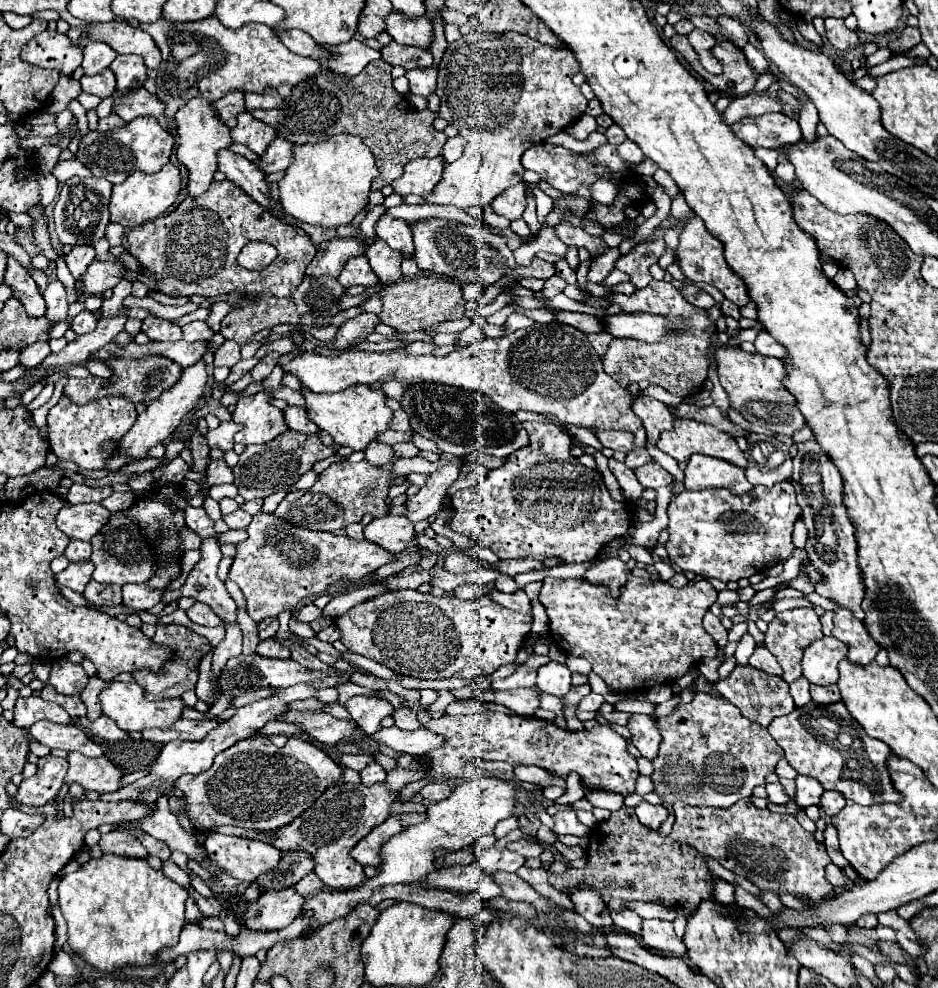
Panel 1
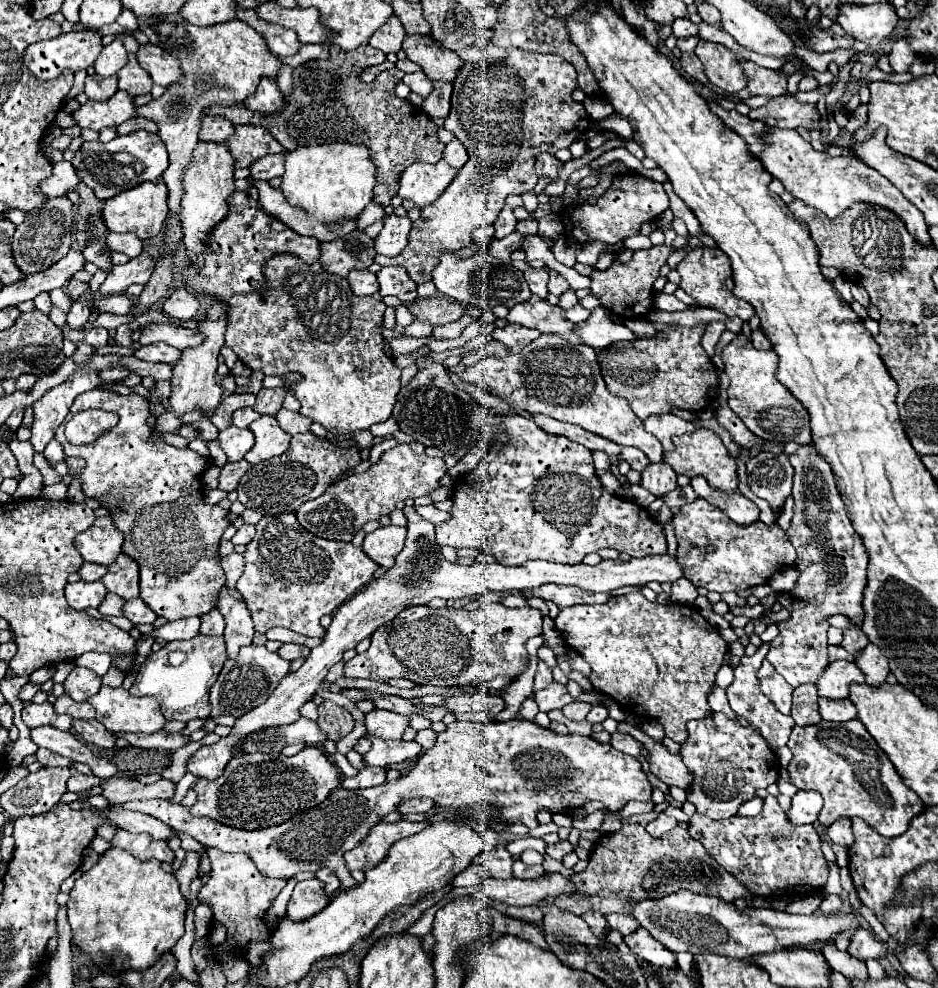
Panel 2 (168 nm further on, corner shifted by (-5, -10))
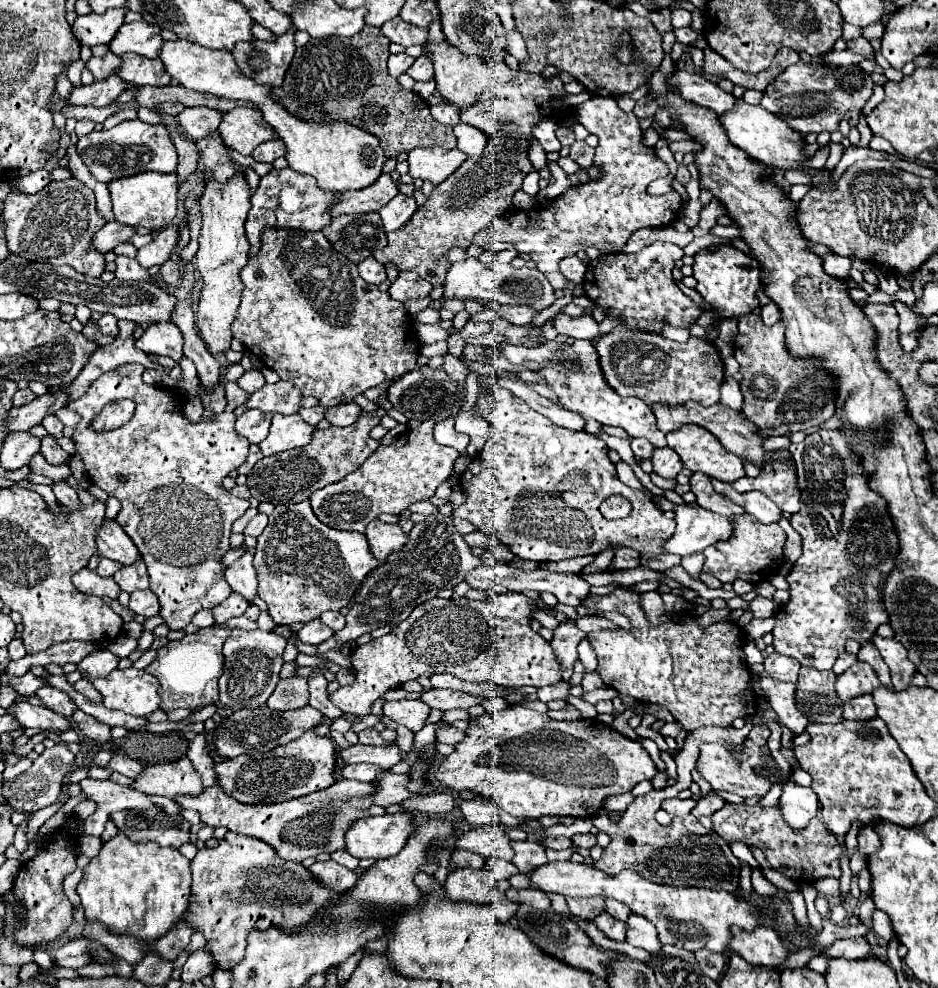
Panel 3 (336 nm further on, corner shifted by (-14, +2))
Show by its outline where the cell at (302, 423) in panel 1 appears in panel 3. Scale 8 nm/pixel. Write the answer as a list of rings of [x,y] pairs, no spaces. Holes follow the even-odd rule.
[[[314,406],[314,408],[300,408],[298,410],[298,414],[302,416],[302,420],[306,422],[306,424],[312,424],[312,426],[316,426],[322,418],[324,418],[324,408],[322,406]]]

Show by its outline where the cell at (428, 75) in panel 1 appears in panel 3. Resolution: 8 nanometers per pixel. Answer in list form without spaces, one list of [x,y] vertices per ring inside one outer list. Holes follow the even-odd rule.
[[[422,54],[420,58],[416,58],[416,62],[406,70],[408,76],[412,76],[414,80],[432,80],[434,78],[434,68],[432,62],[426,54]]]

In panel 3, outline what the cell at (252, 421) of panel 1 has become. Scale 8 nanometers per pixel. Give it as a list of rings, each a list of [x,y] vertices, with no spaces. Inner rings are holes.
[[[274,414],[270,434],[258,446],[264,456],[272,456],[290,448],[302,448],[310,442],[314,426],[306,424],[298,414]]]

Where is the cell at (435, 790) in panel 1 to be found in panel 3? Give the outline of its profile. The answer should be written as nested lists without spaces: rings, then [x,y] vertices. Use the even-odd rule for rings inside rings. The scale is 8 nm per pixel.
[[[390,770],[382,772],[382,776],[378,776],[378,792],[376,792],[374,804],[390,806],[416,796],[414,792],[408,790],[408,784],[410,784],[410,778],[406,774],[392,774]]]

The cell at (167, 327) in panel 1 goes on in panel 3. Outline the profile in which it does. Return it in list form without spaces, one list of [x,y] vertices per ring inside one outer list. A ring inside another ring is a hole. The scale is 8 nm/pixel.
[[[150,324],[146,332],[136,340],[136,348],[146,354],[170,356],[180,360],[182,354],[182,332],[174,324]]]

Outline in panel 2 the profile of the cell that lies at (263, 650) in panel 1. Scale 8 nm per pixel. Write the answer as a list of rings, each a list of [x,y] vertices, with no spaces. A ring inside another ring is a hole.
[[[283,644],[281,646],[281,650],[277,652],[281,658],[285,658],[285,660],[295,660],[295,658],[307,658],[309,656],[309,648],[307,646],[303,646],[303,644]]]

